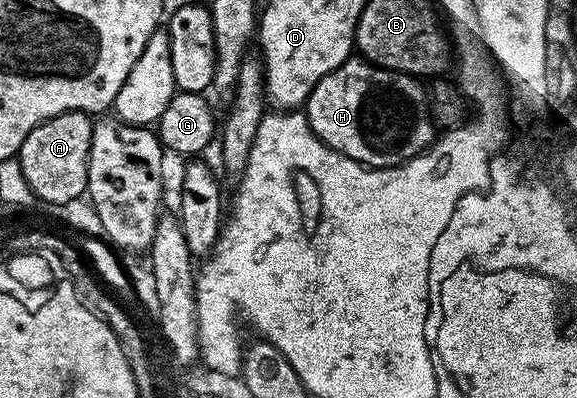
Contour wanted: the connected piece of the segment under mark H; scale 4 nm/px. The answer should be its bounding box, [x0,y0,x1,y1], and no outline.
[306,57,438,169]

